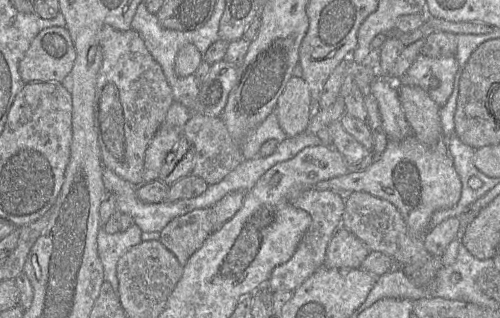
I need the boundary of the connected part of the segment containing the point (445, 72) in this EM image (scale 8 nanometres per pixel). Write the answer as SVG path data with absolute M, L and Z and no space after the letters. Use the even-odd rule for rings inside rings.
M419 54L406 73L396 81L396 86L418 86L428 92L431 99L441 108L448 101L458 70L455 55L440 58L431 58ZM437 78L439 85L430 89L430 79Z

